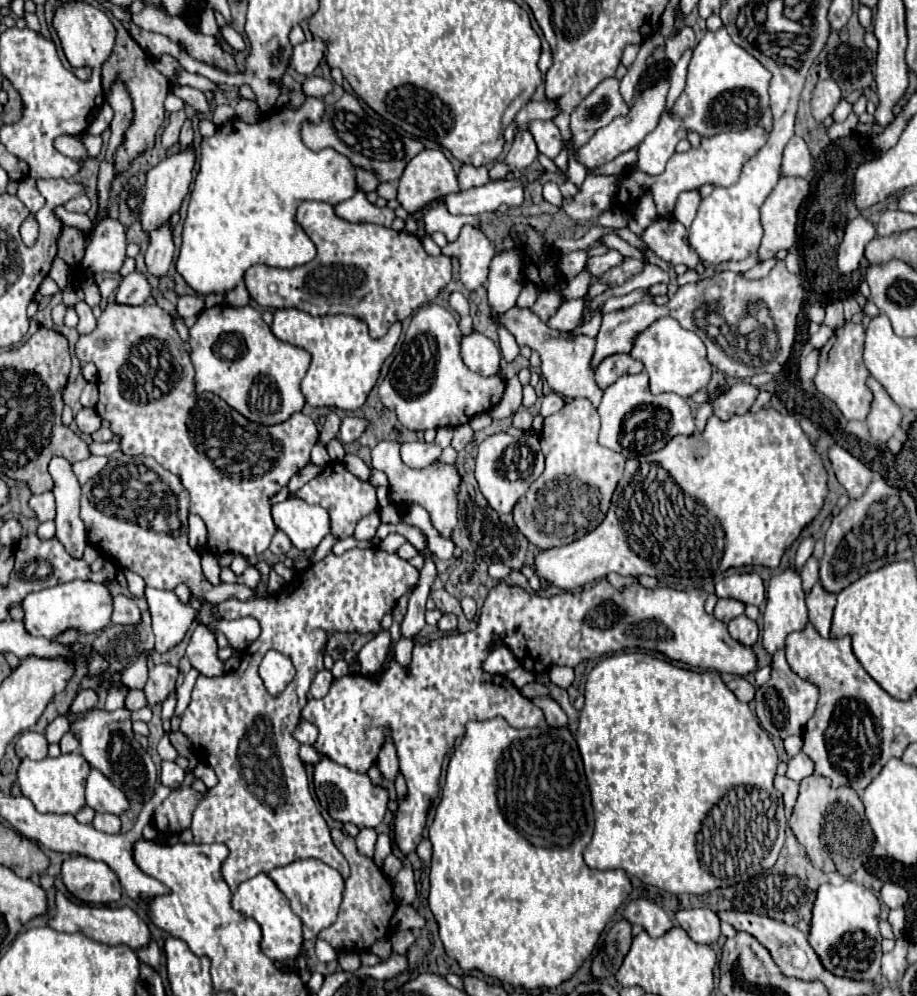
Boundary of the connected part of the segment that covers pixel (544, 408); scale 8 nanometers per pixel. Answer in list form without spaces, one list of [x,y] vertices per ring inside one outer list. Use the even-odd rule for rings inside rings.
[[[547,394],[545,398],[543,398],[543,402],[541,402],[541,416],[543,418],[547,418],[547,416],[551,416],[551,414],[555,414],[555,412],[559,412],[563,408],[563,398],[559,396],[559,394]]]

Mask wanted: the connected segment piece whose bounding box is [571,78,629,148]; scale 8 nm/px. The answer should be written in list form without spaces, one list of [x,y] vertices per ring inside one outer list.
[[[609,78],[601,82],[571,114],[571,130],[575,148],[583,146],[597,128],[607,126],[617,116],[627,114],[629,106],[623,102],[619,94],[619,80]]]

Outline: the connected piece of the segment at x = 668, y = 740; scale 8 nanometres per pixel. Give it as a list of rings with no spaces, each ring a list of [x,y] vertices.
[[[643,652],[635,654],[619,654],[601,660],[585,684],[585,706],[581,710],[579,728],[577,728],[577,746],[585,764],[585,776],[593,798],[595,812],[595,832],[593,840],[585,850],[585,864],[595,870],[621,868],[631,876],[637,876],[641,882],[657,886],[659,890],[671,894],[705,894],[715,888],[729,888],[741,880],[747,880],[777,862],[777,856],[785,842],[785,814],[783,814],[783,798],[773,788],[775,768],[779,764],[775,746],[769,734],[759,726],[751,708],[741,702],[731,690],[725,688],[719,674],[711,672],[691,672],[685,668],[677,668],[665,660],[653,658]]]

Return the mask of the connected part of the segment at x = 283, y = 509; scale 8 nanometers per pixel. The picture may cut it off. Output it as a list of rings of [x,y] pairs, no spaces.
[[[287,498],[285,502],[275,504],[273,520],[301,552],[315,550],[331,532],[327,510],[317,504],[307,504],[301,498]]]

